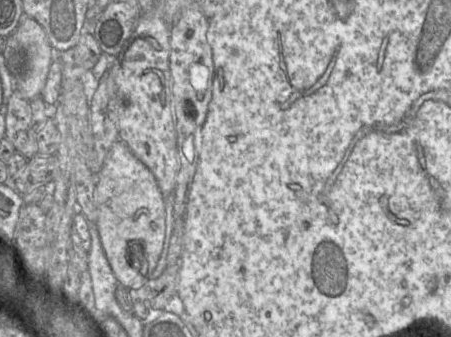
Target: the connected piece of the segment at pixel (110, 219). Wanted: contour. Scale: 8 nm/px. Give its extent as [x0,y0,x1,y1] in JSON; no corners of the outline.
[94,139,164,289]

